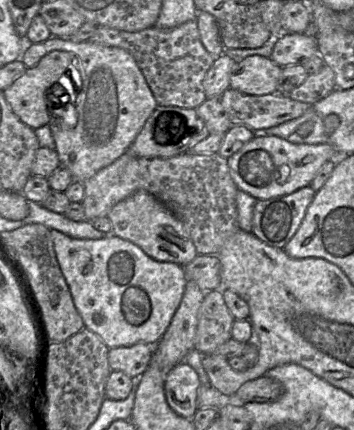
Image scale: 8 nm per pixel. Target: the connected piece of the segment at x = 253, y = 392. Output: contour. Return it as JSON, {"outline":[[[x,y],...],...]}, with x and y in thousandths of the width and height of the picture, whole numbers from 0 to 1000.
{"outline":[[[737,874],[692,888],[655,921],[644,940],[692,940],[698,935],[768,935],[799,916],[799,895],[760,874]]]}

